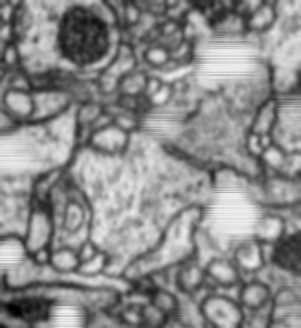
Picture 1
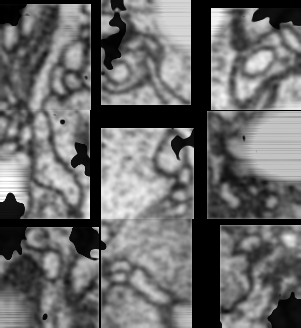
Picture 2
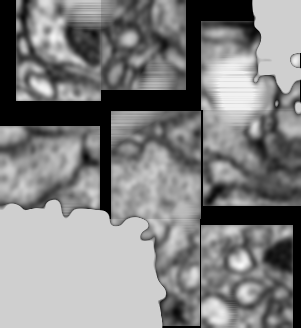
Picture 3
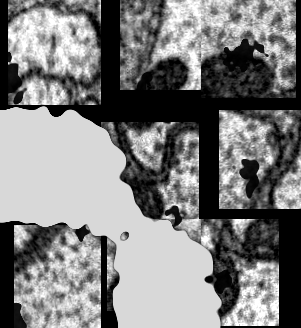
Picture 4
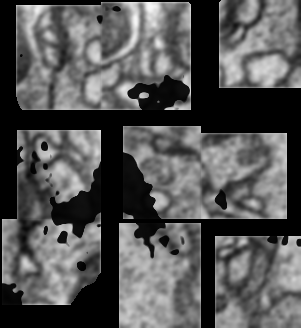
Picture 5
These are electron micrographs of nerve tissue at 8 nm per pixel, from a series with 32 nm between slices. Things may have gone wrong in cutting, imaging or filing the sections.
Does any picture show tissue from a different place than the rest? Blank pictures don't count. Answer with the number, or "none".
4

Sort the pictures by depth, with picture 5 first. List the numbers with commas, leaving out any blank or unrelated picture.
5, 3, 1, 2

